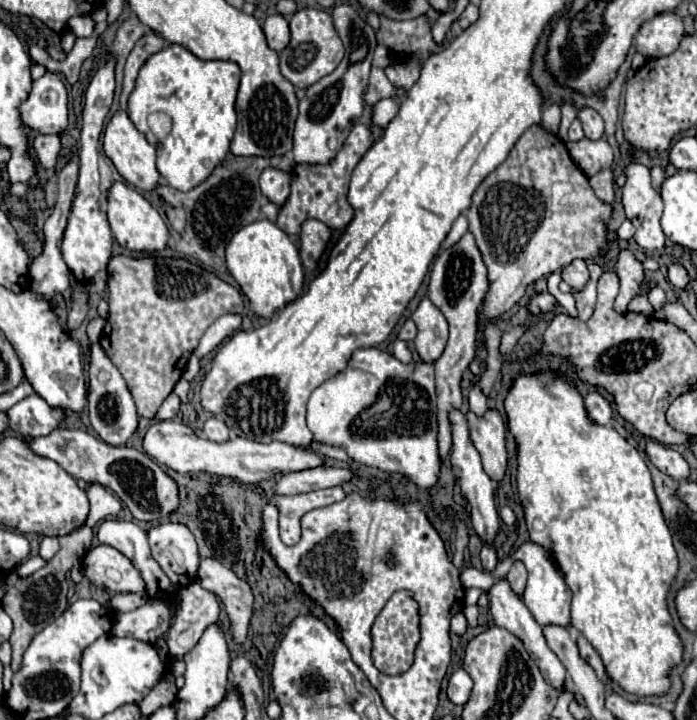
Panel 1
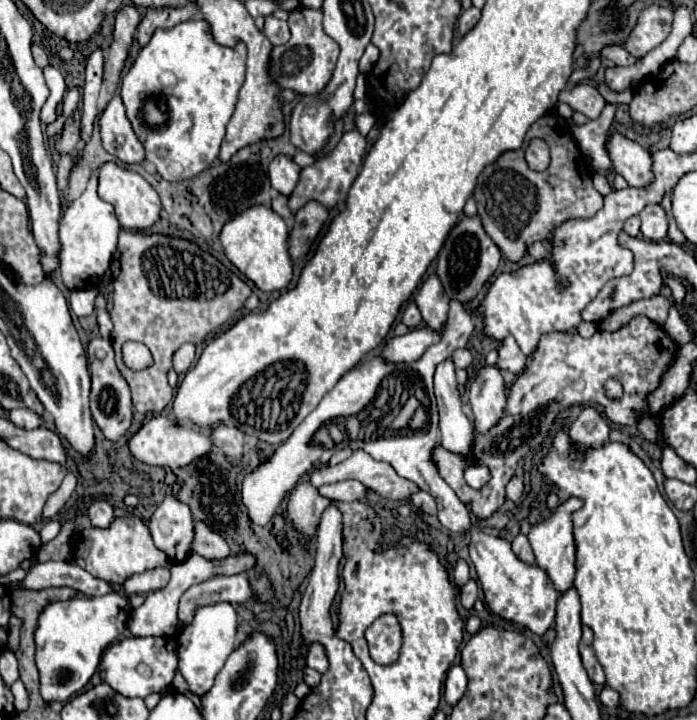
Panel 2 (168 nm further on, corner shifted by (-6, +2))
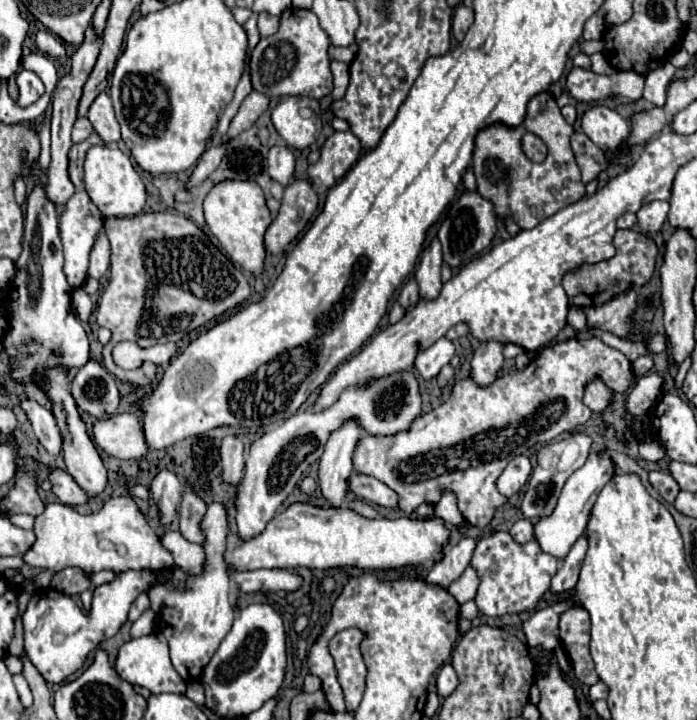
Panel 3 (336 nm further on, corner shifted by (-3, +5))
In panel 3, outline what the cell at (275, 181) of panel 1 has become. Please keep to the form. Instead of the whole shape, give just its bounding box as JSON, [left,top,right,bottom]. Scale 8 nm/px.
[268,146,294,186]

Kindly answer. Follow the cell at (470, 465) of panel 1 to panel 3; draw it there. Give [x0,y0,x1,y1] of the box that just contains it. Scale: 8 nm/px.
[414,338,454,380]

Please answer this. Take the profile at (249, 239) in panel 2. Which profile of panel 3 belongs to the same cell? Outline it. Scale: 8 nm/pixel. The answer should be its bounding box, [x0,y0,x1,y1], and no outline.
[204,182,270,274]

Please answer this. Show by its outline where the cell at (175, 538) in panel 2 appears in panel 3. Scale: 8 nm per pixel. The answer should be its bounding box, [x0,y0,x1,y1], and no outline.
[150,470,182,526]

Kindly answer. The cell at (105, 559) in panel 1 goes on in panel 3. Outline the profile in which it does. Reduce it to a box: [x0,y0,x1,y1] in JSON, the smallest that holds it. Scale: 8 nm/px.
[22,496,174,574]

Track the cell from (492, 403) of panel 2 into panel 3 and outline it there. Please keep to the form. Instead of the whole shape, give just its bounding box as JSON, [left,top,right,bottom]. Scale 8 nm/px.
[472,342,504,386]

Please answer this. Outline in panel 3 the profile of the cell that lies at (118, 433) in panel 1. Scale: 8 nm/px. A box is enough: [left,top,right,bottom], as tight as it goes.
[70,358,120,418]

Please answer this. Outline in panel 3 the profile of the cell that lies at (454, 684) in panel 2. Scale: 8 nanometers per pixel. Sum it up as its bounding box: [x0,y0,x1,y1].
[436,662,458,698]

